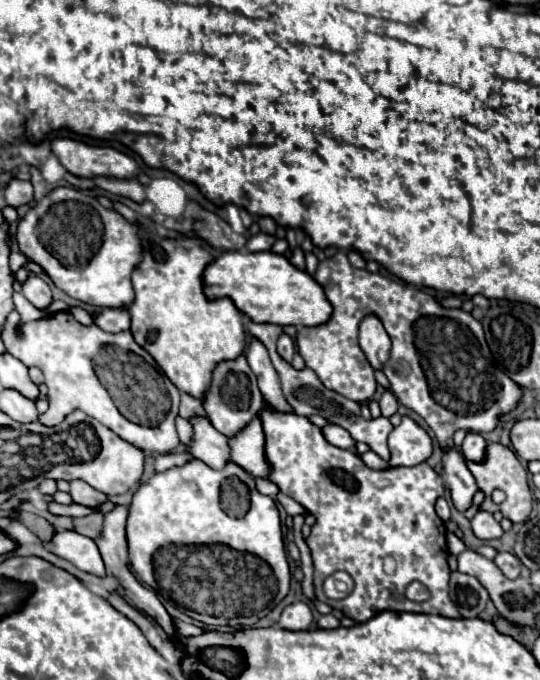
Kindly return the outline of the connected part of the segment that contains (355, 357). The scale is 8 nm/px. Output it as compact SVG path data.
M337 252L333 258L319 262L315 280L323 288L333 312L325 324L297 330L295 342L305 366L311 368L329 390L355 402L369 402L373 398L377 382L371 364L367 364L357 344L357 328L365 316L377 316L393 342L391 360L385 370L391 390L403 406L417 412L429 424L443 450L453 448L455 430L491 432L503 414L517 408L523 390L505 376L505 372L493 368L481 322L469 312L443 308L421 288L353 268L345 252Z

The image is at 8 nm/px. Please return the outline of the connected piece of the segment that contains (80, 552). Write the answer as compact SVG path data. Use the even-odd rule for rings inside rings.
M57 532L53 536L51 548L57 556L73 562L79 570L91 572L95 576L105 576L103 560L95 542L77 532Z

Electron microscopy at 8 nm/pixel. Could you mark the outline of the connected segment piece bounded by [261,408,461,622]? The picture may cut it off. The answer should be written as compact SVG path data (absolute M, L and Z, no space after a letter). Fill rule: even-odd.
M271 408L263 410L261 414L263 422L263 432L265 432L265 458L271 466L271 472L267 476L269 482L277 484L277 488L297 500L307 512L315 516L315 526L311 526L311 534L305 540L313 564L315 564L315 594L317 600L329 604L331 608L337 608L345 612L355 622L365 622L371 616L393 610L393 612L421 612L421 614L439 614L445 618L461 618L457 612L457 606L451 602L447 594L447 584L449 584L449 564L447 564L447 540L445 540L445 524L443 520L435 514L435 500L443 496L443 480L441 476L427 464L417 464L411 468L385 468L385 472L377 472L365 466L365 462L353 454L351 450L341 450L337 446L331 446L321 430L313 426L305 416L295 416L295 414L281 414ZM393 556L397 562L395 572L387 574L383 570L383 558ZM345 570L351 574L355 588L353 592L343 598L343 600L331 600L323 594L323 580L337 572ZM419 580L425 584L431 592L431 598L427 602L411 602L407 604L405 598L405 588L409 582Z

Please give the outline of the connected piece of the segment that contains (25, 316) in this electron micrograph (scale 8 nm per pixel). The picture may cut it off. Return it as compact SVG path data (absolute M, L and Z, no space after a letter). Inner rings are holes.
M15 292L15 296L13 296L13 300L15 300L15 310L21 314L21 320L23 322L29 322L29 320L37 320L37 318L41 318L43 314L41 314L41 310L39 308L35 308L23 294L19 294L19 292Z

